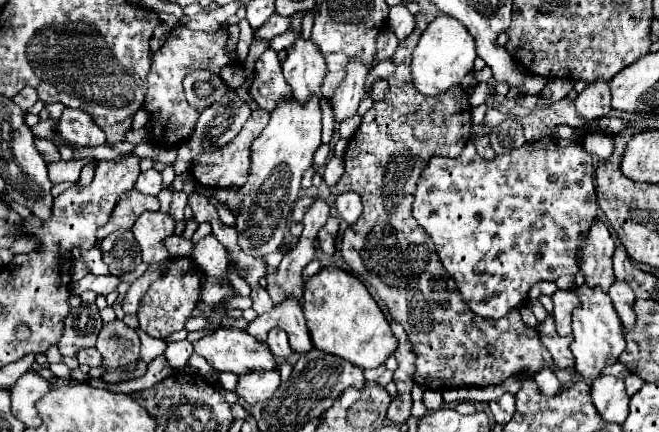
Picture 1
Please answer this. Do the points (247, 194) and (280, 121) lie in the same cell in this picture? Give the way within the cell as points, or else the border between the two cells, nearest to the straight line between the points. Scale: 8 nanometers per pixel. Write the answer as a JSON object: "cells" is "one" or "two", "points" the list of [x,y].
{"cells":"one","points":[[252,187]]}

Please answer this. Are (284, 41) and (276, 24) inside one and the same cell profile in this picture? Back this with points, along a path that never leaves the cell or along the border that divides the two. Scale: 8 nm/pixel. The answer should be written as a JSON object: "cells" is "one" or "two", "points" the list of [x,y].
{"cells":"two","points":[[270,41],[275,36],[284,34],[289,28]]}

